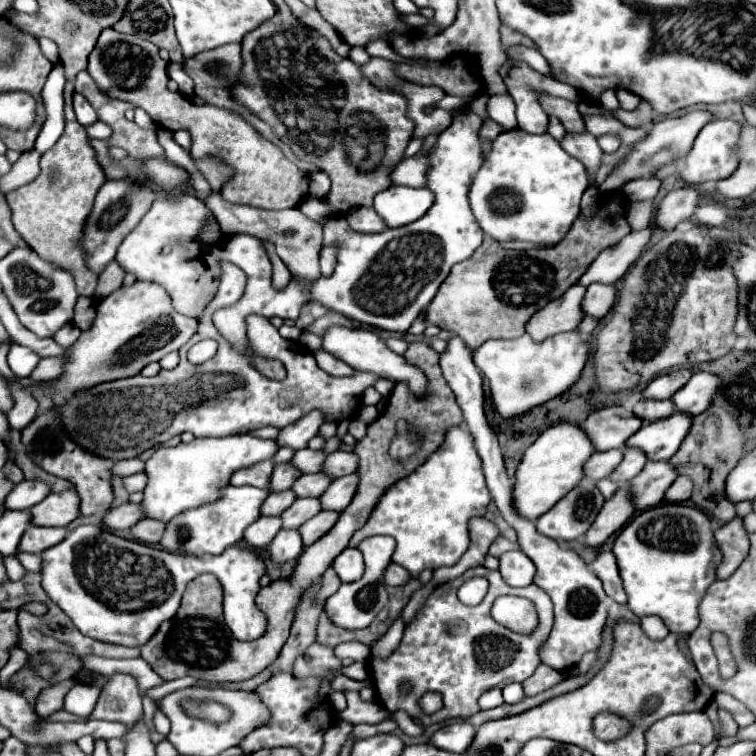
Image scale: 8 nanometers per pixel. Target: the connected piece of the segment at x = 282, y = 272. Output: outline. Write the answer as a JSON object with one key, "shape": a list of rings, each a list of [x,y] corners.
{"shape":[[[264,240],[264,246],[266,246],[266,252],[268,252],[270,262],[272,262],[272,284],[276,288],[284,288],[284,286],[290,282],[290,272],[288,272],[288,268],[284,266],[284,262],[278,258],[276,248],[272,248],[272,244],[268,244],[266,240]]]}

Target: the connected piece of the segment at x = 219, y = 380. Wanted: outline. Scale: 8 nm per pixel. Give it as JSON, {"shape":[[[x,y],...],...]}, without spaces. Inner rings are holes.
{"shape":[[[220,262],[218,292],[204,308],[198,332],[180,348],[180,364],[174,370],[160,370],[160,374],[154,378],[144,378],[138,374],[132,378],[98,384],[90,390],[74,394],[64,408],[58,408],[70,438],[98,456],[124,460],[136,458],[140,452],[182,432],[192,432],[194,436],[230,436],[262,426],[282,429],[316,408],[324,412],[326,422],[340,424],[342,420],[352,418],[364,388],[374,384],[374,376],[370,372],[334,378],[318,368],[312,352],[308,352],[302,344],[282,338],[278,328],[274,328],[268,318],[252,314],[246,318],[252,350],[260,356],[282,360],[288,372],[282,382],[276,382],[264,378],[256,368],[250,366],[246,356],[234,352],[220,336],[212,322],[212,314],[238,302],[244,294],[244,286],[244,272],[230,262]],[[204,338],[216,340],[220,344],[218,352],[212,360],[194,366],[186,360],[186,352]]]}

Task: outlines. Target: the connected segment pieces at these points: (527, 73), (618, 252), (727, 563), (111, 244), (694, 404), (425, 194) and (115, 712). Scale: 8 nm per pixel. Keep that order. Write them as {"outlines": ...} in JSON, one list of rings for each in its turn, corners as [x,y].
{"outlines":[[[[506,62],[500,68],[500,74],[502,74],[502,78],[504,78],[506,86],[508,86],[510,96],[516,102],[518,128],[524,130],[524,132],[532,132],[532,134],[546,134],[548,132],[548,116],[546,116],[546,112],[538,104],[538,94],[540,92],[548,92],[552,96],[560,96],[560,98],[568,98],[568,100],[580,102],[580,94],[576,92],[576,88],[572,88],[572,86],[568,86],[564,82],[558,82],[558,80],[552,80],[552,78],[546,78],[546,76],[538,74],[526,62]]],[[[652,226],[640,232],[630,232],[628,236],[624,236],[624,240],[620,240],[620,244],[600,252],[600,256],[588,266],[588,272],[584,272],[578,284],[588,288],[590,284],[614,284],[616,280],[620,280],[638,260],[640,252],[650,240],[650,234]]],[[[734,518],[728,524],[720,526],[714,532],[714,538],[718,542],[720,552],[724,554],[722,556],[722,562],[718,564],[716,578],[718,580],[726,580],[728,576],[732,576],[736,572],[736,568],[740,566],[740,562],[748,554],[748,548],[750,548],[748,534],[746,534],[746,530],[742,526],[742,520],[740,518]]],[[[112,180],[98,190],[94,208],[84,224],[84,236],[80,238],[80,248],[84,248],[84,260],[88,260],[88,268],[92,272],[100,274],[104,266],[114,260],[120,242],[134,230],[134,226],[142,220],[142,216],[148,212],[152,202],[154,202],[154,194],[146,188],[132,184],[130,180]]],[[[696,372],[680,392],[676,392],[670,400],[674,402],[676,412],[684,412],[690,416],[698,416],[710,406],[712,396],[720,386],[720,378],[708,372]]],[[[392,186],[374,196],[374,210],[386,228],[400,228],[422,218],[432,202],[434,194],[428,188]]],[[[128,674],[110,676],[92,718],[122,722],[124,726],[138,724],[142,720],[142,696],[136,680]]]]}

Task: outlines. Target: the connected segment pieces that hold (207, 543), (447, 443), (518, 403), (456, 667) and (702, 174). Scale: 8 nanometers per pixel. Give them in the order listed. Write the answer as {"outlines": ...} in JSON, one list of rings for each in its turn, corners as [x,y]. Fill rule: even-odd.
{"outlines":[[[[224,486],[220,488],[220,498],[212,504],[202,504],[194,510],[186,510],[174,516],[160,538],[160,548],[176,554],[220,554],[228,546],[238,544],[242,540],[242,532],[248,524],[252,524],[260,516],[260,504],[266,500],[268,492],[254,486]]],[[[462,426],[446,428],[444,444],[428,456],[410,476],[400,478],[392,488],[380,496],[374,514],[368,522],[354,532],[350,546],[360,540],[386,534],[396,540],[396,552],[392,560],[406,568],[412,578],[426,568],[436,570],[442,566],[454,566],[468,548],[468,520],[472,516],[484,516],[490,502],[490,492],[482,472],[482,460],[476,452],[472,434]]],[[[564,332],[544,342],[532,342],[532,338],[524,334],[516,340],[486,340],[470,352],[472,360],[490,382],[496,408],[502,416],[510,418],[566,392],[580,378],[588,356],[588,344],[578,332]]],[[[484,566],[470,568],[462,576],[434,588],[418,614],[406,624],[400,646],[390,656],[372,656],[372,660],[368,660],[368,668],[372,662],[372,682],[376,686],[374,690],[378,694],[378,700],[386,710],[402,708],[408,712],[410,718],[424,720],[422,724],[434,724],[446,718],[472,716],[478,712],[478,698],[486,690],[504,688],[510,682],[524,682],[534,674],[540,664],[540,644],[544,644],[544,640],[548,638],[548,632],[552,630],[552,620],[554,616],[550,596],[536,584],[530,584],[526,588],[512,588],[502,580],[498,570],[492,572]],[[474,576],[486,576],[490,588],[486,598],[478,606],[464,606],[458,600],[456,590],[462,582]],[[502,594],[518,594],[530,598],[536,604],[540,626],[530,636],[514,634],[490,618],[490,606]],[[402,680],[408,680],[412,684],[412,692],[406,696],[400,696],[398,692],[398,684]],[[426,692],[438,692],[442,696],[444,706],[434,714],[426,714],[420,708],[420,698]]],[[[712,120],[708,122],[700,134],[694,140],[692,150],[688,152],[688,156],[682,160],[680,166],[680,178],[688,184],[688,186],[696,186],[708,180],[722,180],[726,176],[730,176],[738,164],[736,156],[732,154],[738,142],[738,134],[740,134],[740,124],[732,122],[732,120]]]]}

